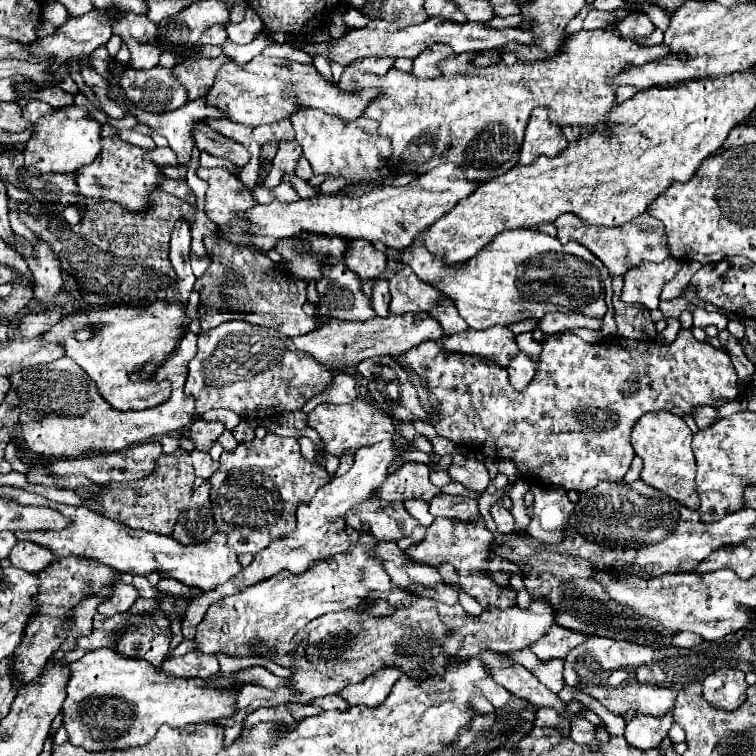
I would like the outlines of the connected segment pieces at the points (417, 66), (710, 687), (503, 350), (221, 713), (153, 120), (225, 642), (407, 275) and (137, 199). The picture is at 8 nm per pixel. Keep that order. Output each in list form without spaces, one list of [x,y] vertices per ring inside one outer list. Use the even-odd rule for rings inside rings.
[[[436,44],[428,50],[424,50],[422,54],[418,54],[414,58],[414,76],[420,76],[420,78],[434,78],[434,76],[440,76],[442,70],[438,68],[438,62],[444,60],[446,56],[450,56],[452,50],[450,46],[444,46],[444,44]]]
[[[720,668],[702,680],[704,698],[724,710],[736,710],[744,704],[746,698],[746,680],[744,672],[736,668]]]
[[[494,326],[488,330],[464,330],[460,334],[444,336],[442,350],[448,354],[470,354],[470,356],[496,356],[500,366],[510,366],[510,362],[520,352],[516,346],[516,336],[504,328]]]
[[[102,648],[88,652],[78,662],[70,664],[72,674],[66,686],[66,700],[62,704],[64,726],[68,730],[70,742],[74,746],[82,746],[88,752],[100,750],[128,750],[136,746],[148,744],[162,724],[172,728],[184,728],[188,724],[208,724],[220,718],[230,718],[236,712],[236,694],[240,690],[240,682],[228,686],[212,686],[212,682],[226,678],[226,674],[218,672],[206,678],[176,678],[172,674],[164,674],[160,668],[154,668],[150,662],[128,658],[114,648]]]
[[[108,82],[108,98],[112,102],[116,102],[122,110],[124,110],[124,106],[128,106],[130,116],[134,116],[138,120],[138,124],[146,124],[152,130],[156,130],[160,136],[164,136],[168,140],[168,146],[178,156],[178,166],[188,166],[188,160],[192,156],[192,150],[194,150],[194,140],[190,136],[192,124],[194,122],[206,122],[208,118],[224,118],[224,112],[222,110],[216,110],[216,106],[208,106],[208,102],[204,102],[204,98],[196,98],[192,102],[186,102],[184,106],[180,106],[178,110],[172,110],[168,114],[148,114],[146,110],[136,110],[136,106],[132,106],[132,102],[128,102],[128,98],[124,98],[124,102],[120,102],[120,94],[116,94],[116,86],[112,86],[110,82]]]
[[[362,524],[360,540],[348,554],[332,556],[328,562],[320,562],[306,572],[292,574],[280,572],[268,580],[262,580],[240,594],[228,596],[208,608],[204,620],[196,628],[196,642],[200,654],[228,654],[228,656],[254,656],[250,646],[254,638],[270,648],[270,654],[288,654],[296,648],[292,638],[314,618],[330,612],[366,608],[370,616],[378,616],[374,592],[388,592],[392,588],[390,576],[382,562],[374,556],[372,548],[380,540],[370,534],[370,526]],[[228,624],[228,632],[222,626]]]
[[[408,266],[398,270],[390,278],[390,314],[406,314],[406,312],[428,312],[438,304],[444,294],[432,288],[428,282],[422,282]]]
[[[110,136],[102,140],[102,152],[98,154],[98,158],[76,172],[76,182],[80,194],[88,198],[120,204],[128,212],[142,212],[148,208],[154,190],[160,188],[160,168],[146,158],[144,148]]]

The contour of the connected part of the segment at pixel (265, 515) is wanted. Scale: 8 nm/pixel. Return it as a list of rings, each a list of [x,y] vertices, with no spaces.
[[[268,430],[262,440],[254,438],[234,452],[222,454],[220,468],[210,478],[216,528],[228,536],[228,546],[238,554],[258,554],[272,540],[296,528],[296,506],[308,502],[330,480],[332,476],[326,470],[302,458],[296,438],[284,438]]]

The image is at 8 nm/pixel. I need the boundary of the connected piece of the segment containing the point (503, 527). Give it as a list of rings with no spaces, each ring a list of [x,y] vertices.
[[[492,504],[490,516],[494,518],[494,522],[496,522],[496,526],[498,526],[498,532],[502,532],[502,534],[514,532],[514,518],[512,518],[512,514],[510,514],[506,508],[502,508],[502,506],[498,506],[498,504]]]

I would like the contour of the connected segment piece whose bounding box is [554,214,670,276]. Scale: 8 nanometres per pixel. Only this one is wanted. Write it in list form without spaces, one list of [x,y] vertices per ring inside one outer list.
[[[562,214],[554,222],[554,226],[558,228],[560,242],[570,242],[570,240],[580,242],[584,248],[588,248],[592,254],[596,254],[596,258],[600,258],[604,262],[604,266],[608,268],[608,272],[612,276],[624,276],[630,268],[640,266],[642,262],[662,262],[670,256],[670,250],[666,246],[664,224],[656,218],[652,218],[650,214],[640,214],[632,222],[620,226],[620,228],[590,226],[590,224],[580,222],[572,214]]]

